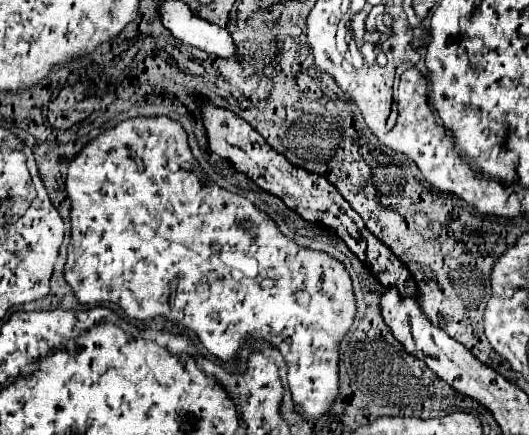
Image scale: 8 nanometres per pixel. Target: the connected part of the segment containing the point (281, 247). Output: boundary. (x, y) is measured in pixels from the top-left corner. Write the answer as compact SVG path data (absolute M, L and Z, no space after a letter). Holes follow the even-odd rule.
M159 116L159 118L131 118L121 122L119 126L101 132L95 140L91 140L69 164L69 176L67 176L67 194L71 200L71 242L69 242L69 256L67 256L67 264L65 264L65 280L67 284L75 290L75 296L81 304L101 304L101 302L113 302L119 304L123 308L123 312L129 318L137 318L137 320L151 320L155 316L167 316L173 322L181 322L183 326L191 328L203 342L203 346L217 358L225 360L225 362L233 362L233 356L239 352L241 348L241 340L247 336L253 338L263 338L267 340L271 346L279 348L287 366L289 366L289 386L291 386L291 394L293 394L293 402L295 408L301 416L311 416L311 418L319 418L323 416L333 400L339 396L339 340L349 332L351 324L353 324L353 316L355 316L355 298L353 298L353 286L351 286L351 278L345 270L345 266L341 262L337 262L335 258L323 254L323 252L313 252L313 250L305 250L299 248L295 242L287 240L279 228L263 214L259 212L247 198L227 192L223 188L219 188L217 184L201 184L201 168L197 164L197 160L193 158L189 144L187 144L187 134L183 130L183 126L179 122L173 122L167 116ZM221 252L245 252L251 258L255 258L259 262L259 274L255 278L247 278L245 274L241 274L241 270L229 268L221 262ZM305 290L309 292L311 300L307 306L301 306L295 302L293 294Z

